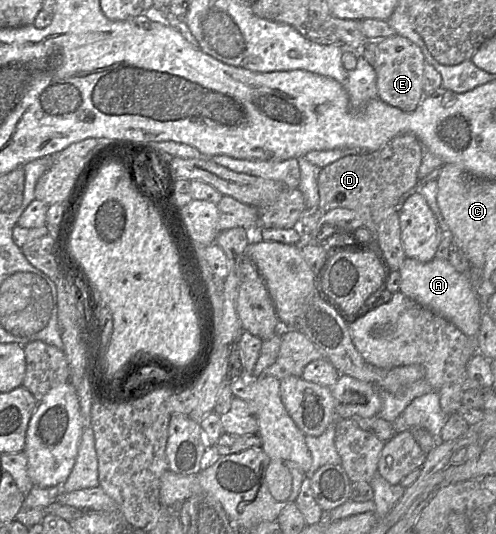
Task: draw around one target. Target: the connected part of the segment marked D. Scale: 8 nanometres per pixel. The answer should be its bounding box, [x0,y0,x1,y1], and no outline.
[318,133,423,235]

